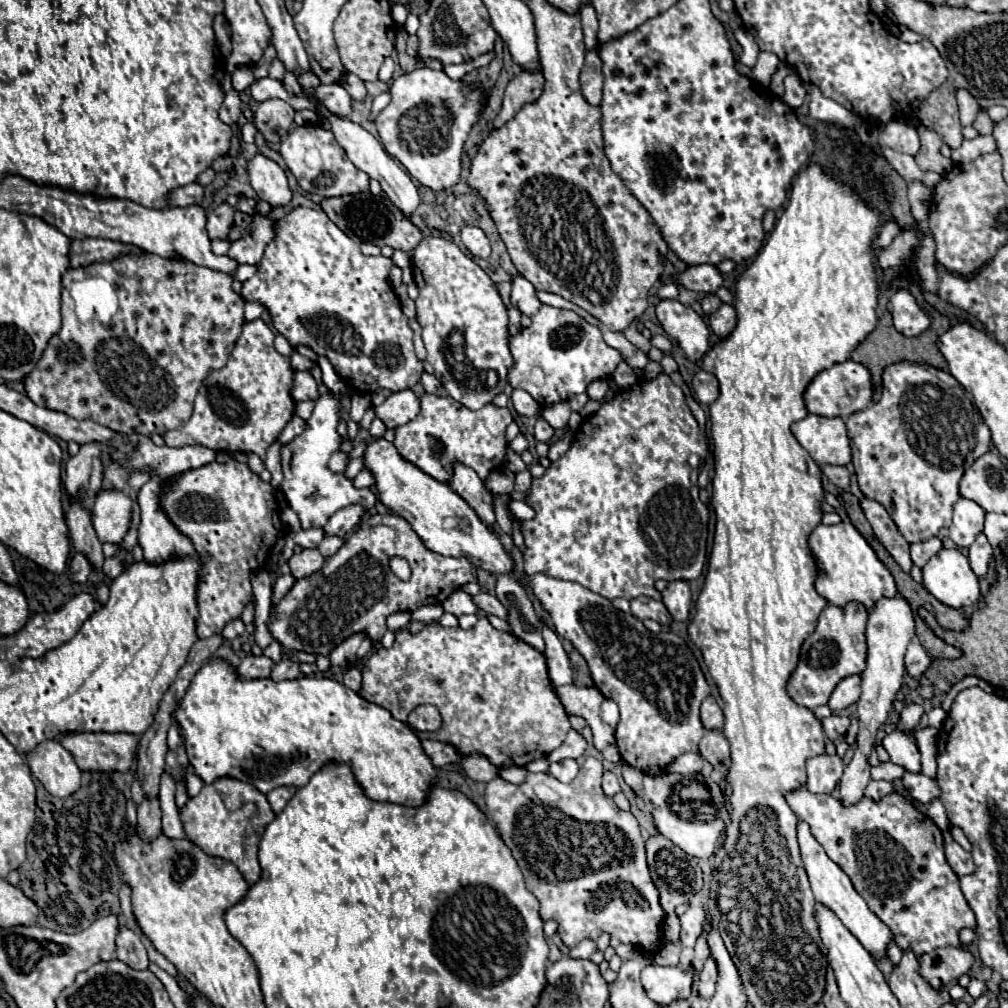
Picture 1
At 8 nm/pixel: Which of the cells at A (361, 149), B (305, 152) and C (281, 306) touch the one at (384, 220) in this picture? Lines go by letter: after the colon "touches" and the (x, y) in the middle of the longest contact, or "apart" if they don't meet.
A: touches (396, 206)
B: touches (347, 194)
C: touches (334, 223)

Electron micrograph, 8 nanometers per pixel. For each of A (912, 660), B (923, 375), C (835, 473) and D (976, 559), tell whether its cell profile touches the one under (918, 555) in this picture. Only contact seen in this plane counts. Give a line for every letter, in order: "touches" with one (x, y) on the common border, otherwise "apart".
A: apart
B: touches (922, 540)
C: apart
D: apart

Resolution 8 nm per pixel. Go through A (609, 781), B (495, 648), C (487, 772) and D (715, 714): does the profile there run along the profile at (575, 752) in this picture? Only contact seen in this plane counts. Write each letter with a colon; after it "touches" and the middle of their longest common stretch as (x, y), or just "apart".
A: apart
B: touches (561, 743)
C: apart
D: apart

